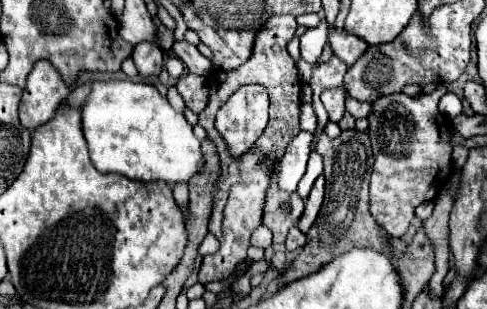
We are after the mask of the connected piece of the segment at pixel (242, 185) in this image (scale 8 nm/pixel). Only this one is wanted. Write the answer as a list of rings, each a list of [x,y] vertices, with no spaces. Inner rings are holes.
[[[273,16],[263,30],[255,38],[255,48],[253,56],[241,64],[235,70],[213,70],[207,76],[207,88],[209,88],[209,104],[207,108],[199,114],[199,124],[207,130],[209,140],[217,146],[219,158],[221,158],[221,178],[219,186],[215,190],[215,200],[213,200],[213,212],[209,218],[209,232],[219,240],[221,248],[215,254],[203,256],[201,270],[199,270],[199,282],[207,284],[213,280],[223,280],[235,272],[235,266],[241,264],[247,258],[247,248],[249,248],[249,238],[253,230],[261,224],[263,220],[263,206],[265,206],[265,194],[269,190],[271,174],[275,172],[275,166],[283,158],[291,138],[301,132],[299,128],[299,94],[301,94],[301,80],[297,74],[295,60],[287,52],[287,44],[293,40],[297,30],[297,22],[293,16]],[[243,84],[263,84],[269,90],[269,124],[259,136],[259,140],[253,144],[253,148],[247,154],[241,154],[235,158],[229,150],[227,144],[223,142],[221,134],[215,130],[215,114],[217,110],[227,102],[227,98]]]

